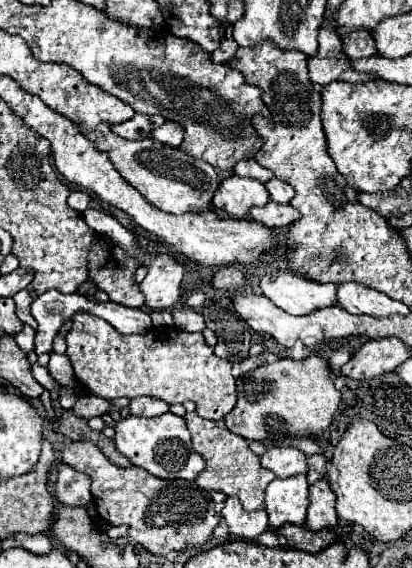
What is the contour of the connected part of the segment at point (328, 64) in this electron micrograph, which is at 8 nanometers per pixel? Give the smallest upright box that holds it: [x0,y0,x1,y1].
[308,22,378,86]

